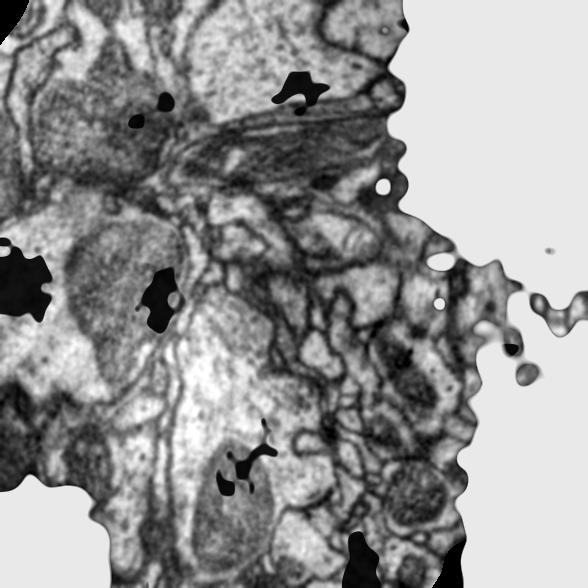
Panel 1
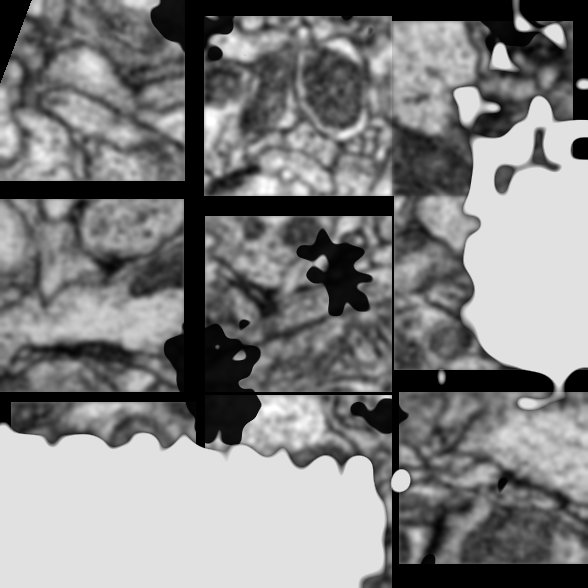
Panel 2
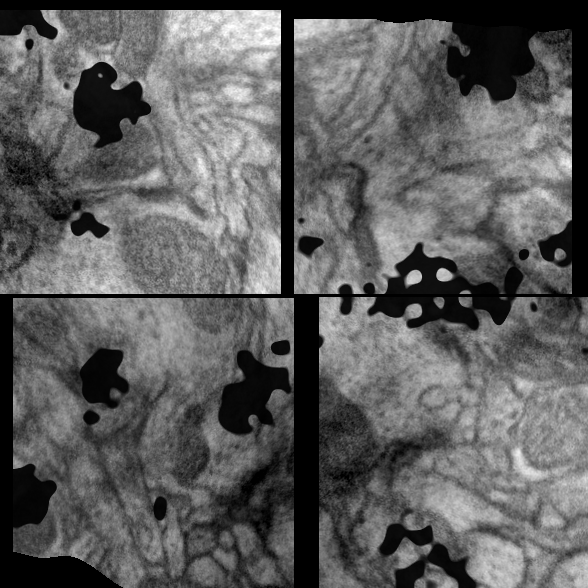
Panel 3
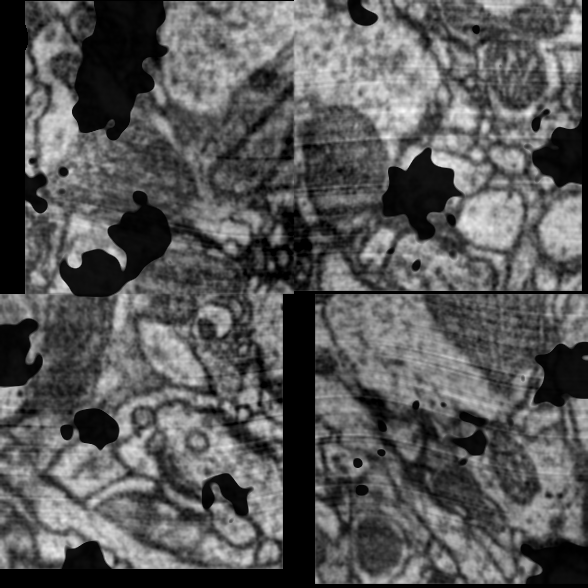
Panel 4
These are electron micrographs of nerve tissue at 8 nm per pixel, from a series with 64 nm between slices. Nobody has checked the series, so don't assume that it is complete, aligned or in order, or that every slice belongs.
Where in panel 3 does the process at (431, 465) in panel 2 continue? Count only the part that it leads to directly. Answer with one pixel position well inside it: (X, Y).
(241, 188)

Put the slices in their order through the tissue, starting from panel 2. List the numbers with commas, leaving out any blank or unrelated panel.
2, 3, 4, 1

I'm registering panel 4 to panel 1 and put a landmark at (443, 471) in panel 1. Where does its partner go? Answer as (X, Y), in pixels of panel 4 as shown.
(520, 29)

